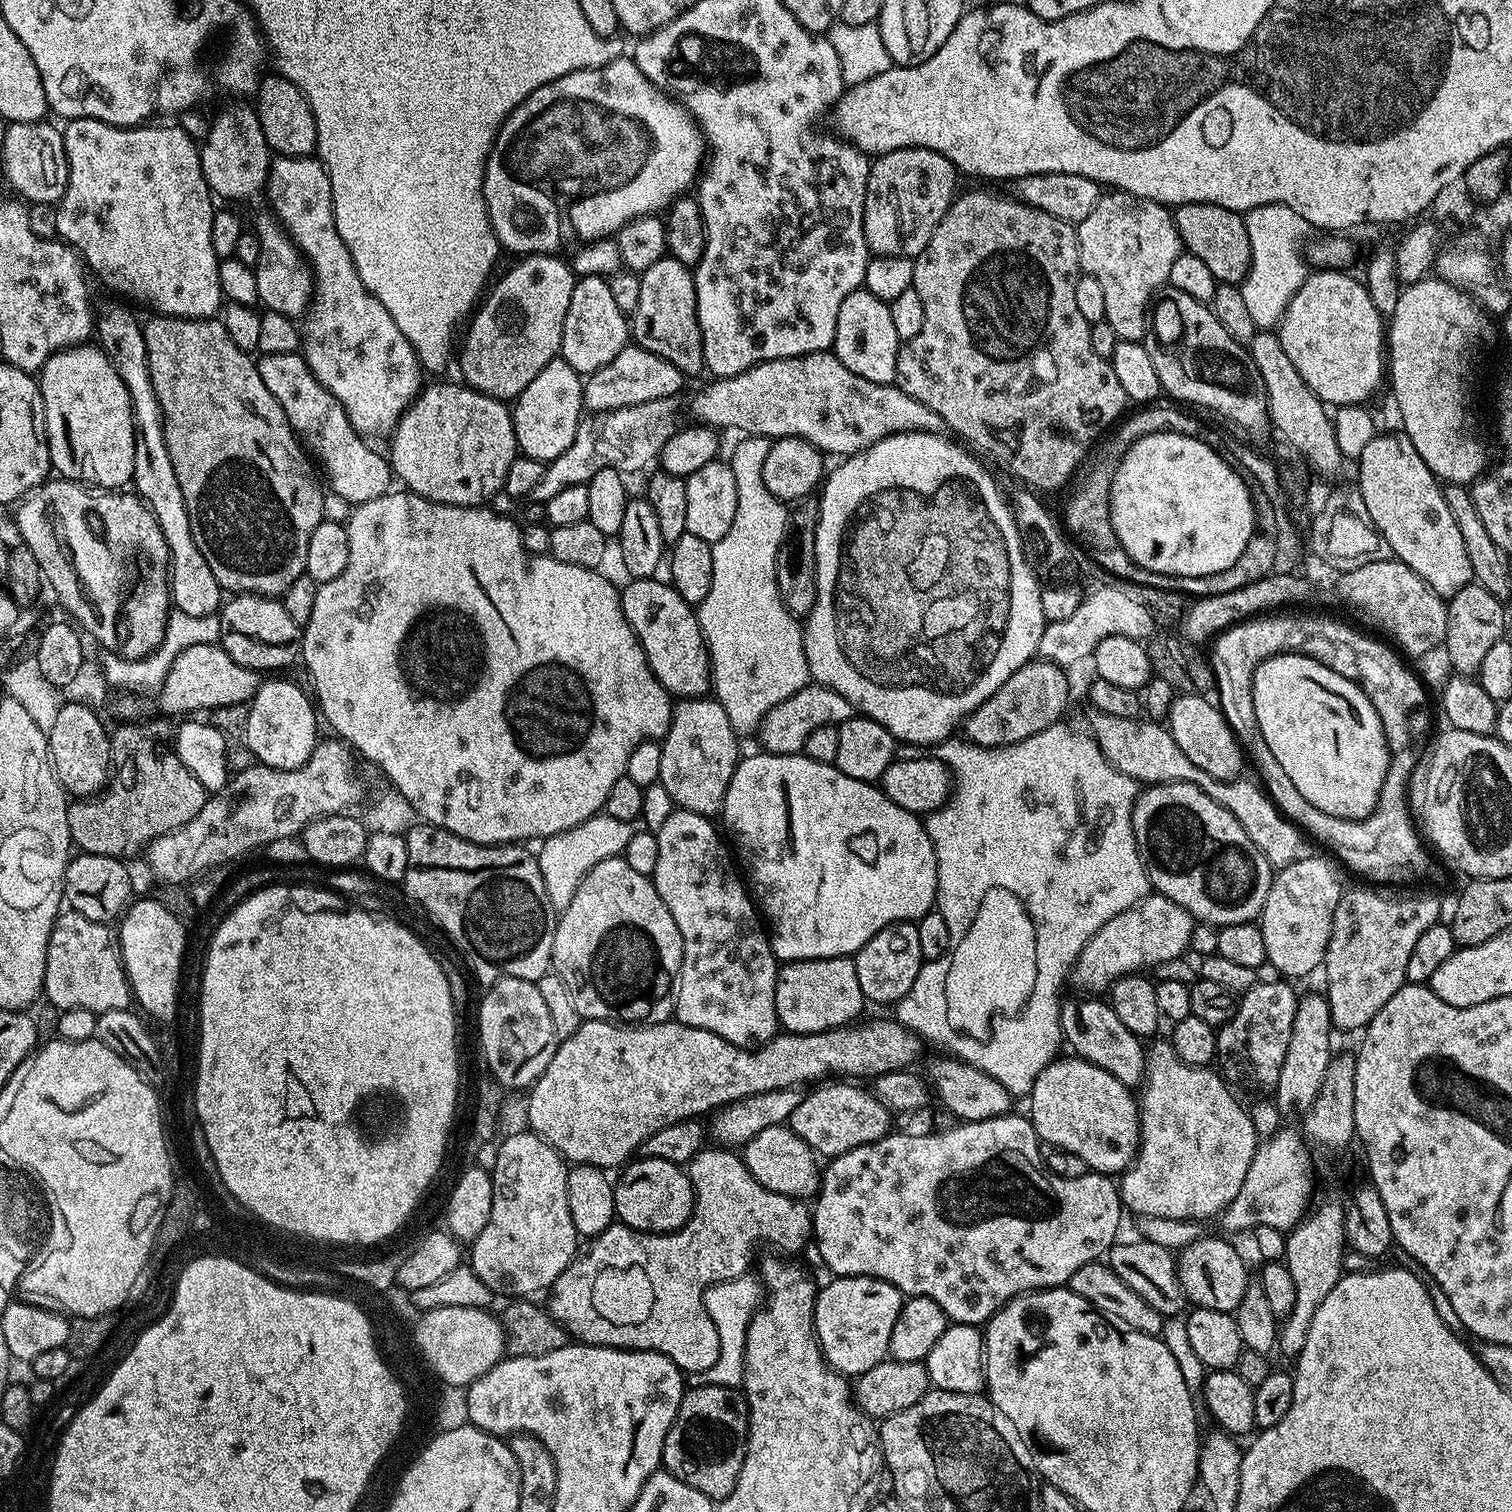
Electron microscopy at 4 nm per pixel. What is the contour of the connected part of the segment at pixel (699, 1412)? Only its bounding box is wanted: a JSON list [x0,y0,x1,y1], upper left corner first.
[663,1384,748,1502]

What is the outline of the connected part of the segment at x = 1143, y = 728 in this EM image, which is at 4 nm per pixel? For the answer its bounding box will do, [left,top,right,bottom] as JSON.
[1090,711,1305,869]

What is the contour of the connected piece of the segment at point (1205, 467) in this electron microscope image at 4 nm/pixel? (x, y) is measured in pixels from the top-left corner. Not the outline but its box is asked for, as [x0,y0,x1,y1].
[1108,432,1258,576]

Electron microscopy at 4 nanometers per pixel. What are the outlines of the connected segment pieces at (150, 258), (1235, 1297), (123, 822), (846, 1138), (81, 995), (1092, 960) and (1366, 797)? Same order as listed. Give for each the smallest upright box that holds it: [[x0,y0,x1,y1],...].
[[55,118,222,320],[1176,1236,1250,1313],[68,719,206,858],[787,1082,893,1158],[43,910,134,1014],[1071,894,1193,994],[1254,652,1392,820]]

